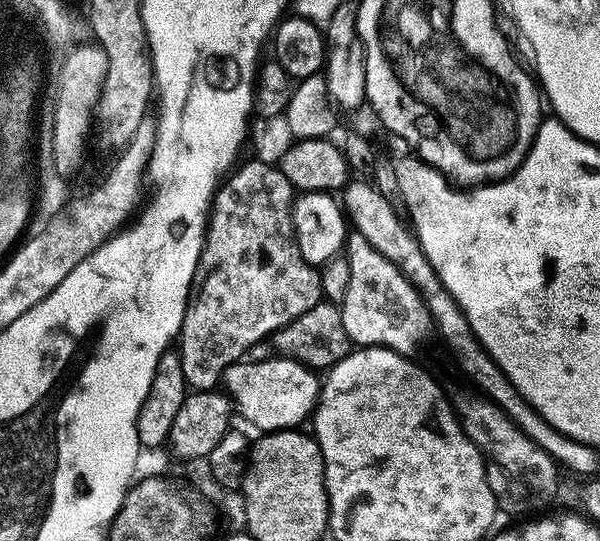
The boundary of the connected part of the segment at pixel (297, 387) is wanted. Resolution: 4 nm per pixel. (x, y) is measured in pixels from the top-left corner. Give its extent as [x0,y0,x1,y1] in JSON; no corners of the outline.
[222,357,322,432]

